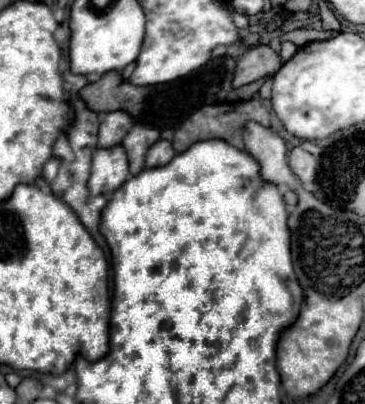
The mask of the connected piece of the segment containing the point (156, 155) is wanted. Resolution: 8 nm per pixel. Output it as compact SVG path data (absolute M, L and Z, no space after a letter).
M159 140L157 144L153 144L153 148L149 148L145 164L147 164L149 168L159 168L159 166L165 166L173 156L175 156L175 150L173 150L171 142Z

